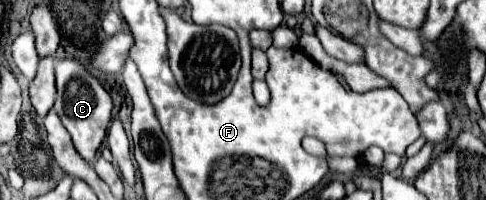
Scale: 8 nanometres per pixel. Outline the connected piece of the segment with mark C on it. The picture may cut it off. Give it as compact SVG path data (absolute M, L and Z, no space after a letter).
M73 59L55 61L55 77L57 77L57 99L53 109L59 115L65 129L71 133L77 153L87 163L93 163L97 149L101 147L111 123L111 109L113 109L111 95L79 61Z

